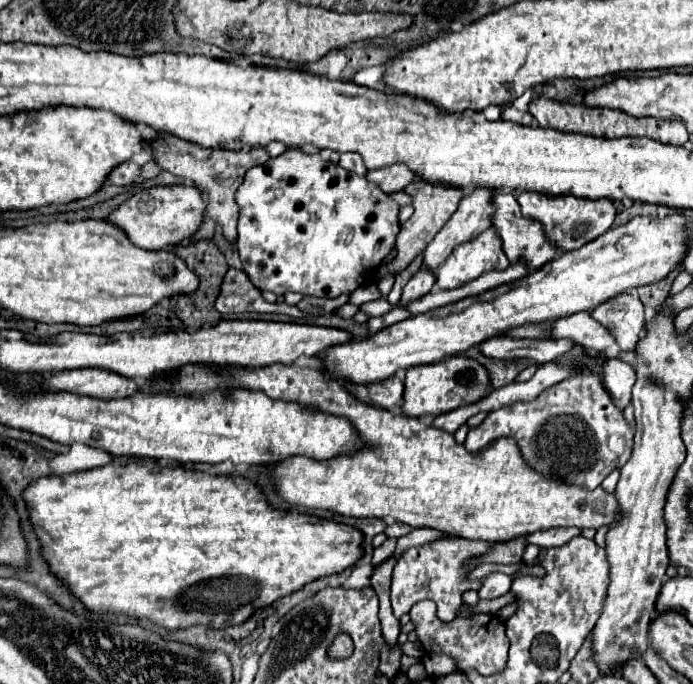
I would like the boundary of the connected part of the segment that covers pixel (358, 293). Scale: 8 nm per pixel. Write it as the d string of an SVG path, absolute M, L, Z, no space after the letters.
M366 284L364 287L358 287L354 292L350 294L349 302L360 306L363 303L376 300L381 298L382 295L380 294L379 290L376 287L376 284Z

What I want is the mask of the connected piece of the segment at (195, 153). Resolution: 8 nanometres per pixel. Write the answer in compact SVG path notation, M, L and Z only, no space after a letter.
M166 134L166 138L146 140L144 146L152 150L156 164L162 170L172 172L172 174L184 178L186 182L192 182L196 188L200 188L206 194L204 218L214 220L222 228L226 240L230 244L234 244L236 242L236 220L238 220L238 204L234 202L234 192L236 192L238 184L242 182L242 176L246 174L248 168L252 168L256 164L264 164L270 158L268 152L262 148L246 148L246 150L202 148L198 144L192 144L192 142L186 142L176 136L168 136L168 134Z

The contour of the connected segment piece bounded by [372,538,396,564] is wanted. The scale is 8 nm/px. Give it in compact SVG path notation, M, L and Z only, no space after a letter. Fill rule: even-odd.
M386 540L380 548L376 548L374 550L374 558L372 558L372 564L380 564L384 558L390 558L390 552L394 550L394 544L396 544L396 540Z

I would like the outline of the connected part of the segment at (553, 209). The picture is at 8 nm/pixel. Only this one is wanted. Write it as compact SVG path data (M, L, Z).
M522 192L518 196L518 204L522 208L522 216L538 220L542 224L544 234L550 240L550 244L562 252L580 248L582 244L598 238L612 226L614 216L616 216L616 208L614 208L612 200L606 200L606 198L598 198L598 200L574 198L574 196L550 198L550 196L542 196L536 192Z

